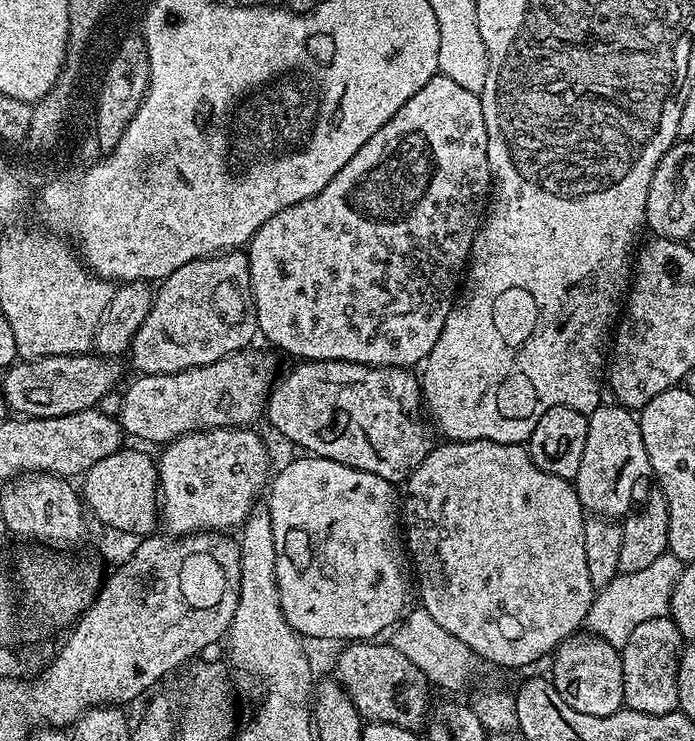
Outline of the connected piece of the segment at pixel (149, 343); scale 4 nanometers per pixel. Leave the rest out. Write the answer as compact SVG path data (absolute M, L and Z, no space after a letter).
M233 250L205 256L203 260L186 262L186 266L178 266L174 274L159 281L152 297L150 314L146 314L146 322L138 326L138 334L134 334L132 339L130 357L133 366L137 368L135 371L141 376L174 374L218 362L232 352L245 351L251 345L248 343L257 339L257 336L256 307L252 301L248 258L243 251Z

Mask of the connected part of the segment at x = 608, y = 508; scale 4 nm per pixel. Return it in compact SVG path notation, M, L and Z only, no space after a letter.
M604 402L588 416L586 451L574 487L585 513L593 516L623 518L633 511L632 495L636 483L649 475L648 455L642 442L639 419L629 409L615 403Z

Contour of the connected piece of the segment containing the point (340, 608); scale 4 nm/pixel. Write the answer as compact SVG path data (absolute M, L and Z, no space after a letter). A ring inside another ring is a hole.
M310 454L301 456L290 463L288 463L280 473L273 475L270 480L270 487L266 492L266 503L268 505L268 513L270 514L270 522L274 526L274 550L276 551L276 581L278 582L278 594L280 595L280 605L282 606L282 614L286 614L286 622L290 622L290 626L294 631L300 633L301 637L309 638L313 636L316 640L344 640L340 642L368 642L376 636L379 632L387 633L405 615L406 607L404 603L408 600L408 580L410 584L410 576L404 573L404 564L406 568L406 544L402 539L402 504L398 499L397 485L386 482L386 478L378 478L378 474L370 474L363 472L354 467L348 467L344 463L334 462L332 459L322 459L314 457Z

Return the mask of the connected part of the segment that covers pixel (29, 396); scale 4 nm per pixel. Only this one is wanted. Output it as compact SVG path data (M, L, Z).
M99 354L21 359L3 373L2 394L9 409L20 418L45 420L78 414L87 408L96 408L103 396L113 395L112 387L120 380L120 363L119 359L105 358Z

